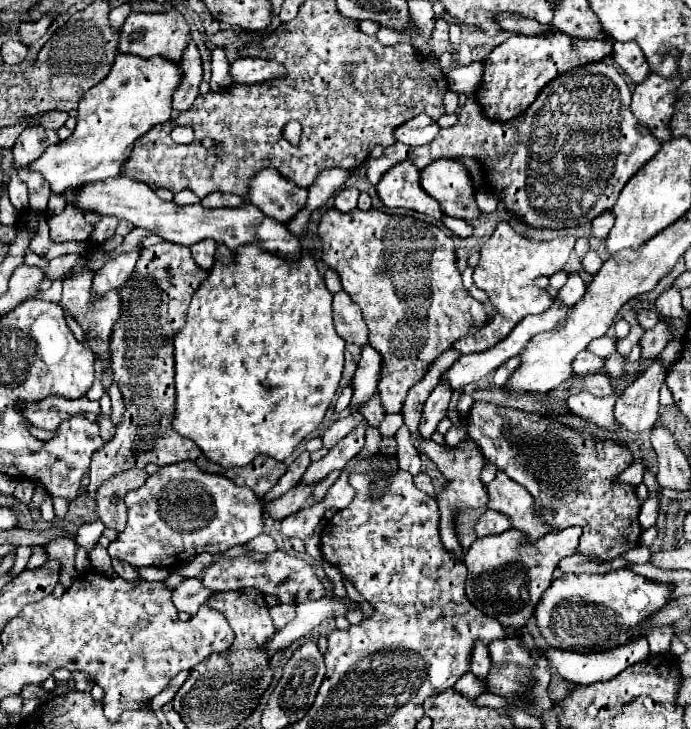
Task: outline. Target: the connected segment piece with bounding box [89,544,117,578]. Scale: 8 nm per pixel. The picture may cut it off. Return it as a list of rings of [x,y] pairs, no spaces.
[[[101,544],[95,546],[95,550],[89,554],[89,560],[91,560],[91,566],[93,566],[95,572],[99,572],[103,576],[111,576],[111,578],[117,576],[115,570],[113,570],[113,566],[111,566],[111,558],[109,558],[107,550]]]

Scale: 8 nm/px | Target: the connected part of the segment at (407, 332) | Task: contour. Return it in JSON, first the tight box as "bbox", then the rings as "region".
{"bbox":[319,208,487,414],"region":[[[329,208],[319,224],[321,260],[333,268],[343,284],[343,290],[363,310],[369,328],[369,344],[383,356],[381,366],[381,406],[385,414],[401,412],[409,388],[419,382],[429,366],[451,344],[469,334],[471,328],[481,328],[487,322],[485,306],[471,298],[461,282],[461,272],[455,266],[455,248],[451,236],[439,226],[409,216],[389,216],[381,210],[351,210],[347,214]]]}

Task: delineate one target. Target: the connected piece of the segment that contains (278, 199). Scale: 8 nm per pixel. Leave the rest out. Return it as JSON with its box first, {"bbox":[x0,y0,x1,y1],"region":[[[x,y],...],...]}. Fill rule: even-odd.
{"bbox":[247,168,307,222],"region":[[[263,168],[251,178],[247,200],[267,216],[287,222],[307,204],[307,190],[285,180],[275,168]]]}

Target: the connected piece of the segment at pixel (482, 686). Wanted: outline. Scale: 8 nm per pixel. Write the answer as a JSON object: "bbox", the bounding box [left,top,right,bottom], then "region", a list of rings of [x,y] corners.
{"bbox":[454,672,489,699],"region":[[[471,672],[462,676],[455,684],[454,689],[472,699],[489,691],[486,682],[479,680]]]}

